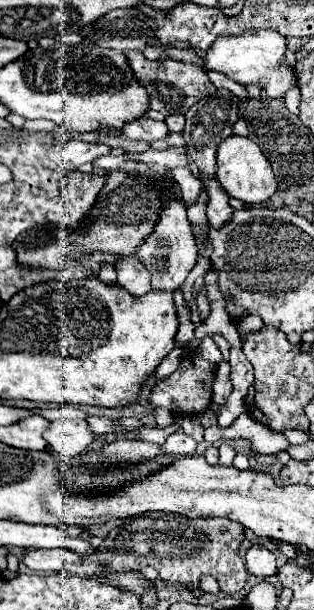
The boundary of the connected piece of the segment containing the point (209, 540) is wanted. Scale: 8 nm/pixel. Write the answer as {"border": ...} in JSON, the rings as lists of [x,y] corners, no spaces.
{"border":[[[140,515],[140,517],[134,517],[134,519],[130,519],[130,523],[128,523],[128,527],[124,527],[124,521],[122,521],[122,527],[116,527],[112,533],[110,533],[110,537],[108,539],[104,539],[104,543],[100,545],[100,549],[98,549],[98,553],[96,555],[88,555],[88,557],[82,557],[82,555],[74,555],[72,551],[68,551],[68,549],[28,549],[28,551],[24,551],[24,563],[26,563],[26,567],[28,569],[34,569],[36,573],[76,573],[76,575],[82,575],[82,577],[92,577],[92,575],[100,575],[100,573],[108,573],[108,571],[124,571],[124,567],[128,567],[128,569],[140,569],[140,567],[144,567],[144,565],[152,565],[156,571],[158,571],[158,575],[162,577],[162,579],[166,579],[166,581],[188,581],[190,579],[190,583],[170,583],[170,585],[176,585],[176,587],[190,587],[190,589],[196,589],[198,587],[198,583],[200,583],[200,575],[212,575],[212,577],[216,577],[218,579],[218,583],[220,583],[220,589],[224,591],[224,593],[236,593],[236,591],[240,591],[242,587],[244,587],[244,583],[246,583],[246,567],[244,567],[244,563],[242,563],[242,559],[240,559],[240,555],[238,555],[238,549],[240,549],[240,543],[244,541],[244,527],[240,527],[240,523],[236,523],[236,521],[232,521],[232,519],[188,519],[188,517],[178,517],[178,515]]]}

